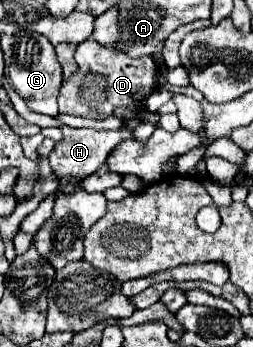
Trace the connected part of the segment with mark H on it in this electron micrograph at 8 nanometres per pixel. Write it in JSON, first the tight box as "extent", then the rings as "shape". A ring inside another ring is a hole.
{"extent":[49,125,133,185],"shape":[[[61,125],[61,133],[63,133],[63,139],[49,153],[51,167],[53,167],[55,175],[61,177],[61,185],[67,185],[71,181],[69,175],[77,175],[77,179],[83,179],[83,177],[95,173],[103,165],[103,159],[107,157],[107,151],[113,151],[113,147],[117,147],[123,139],[131,139],[133,137],[133,129],[129,129],[127,125],[123,125],[117,131],[73,129],[73,127]]]}

